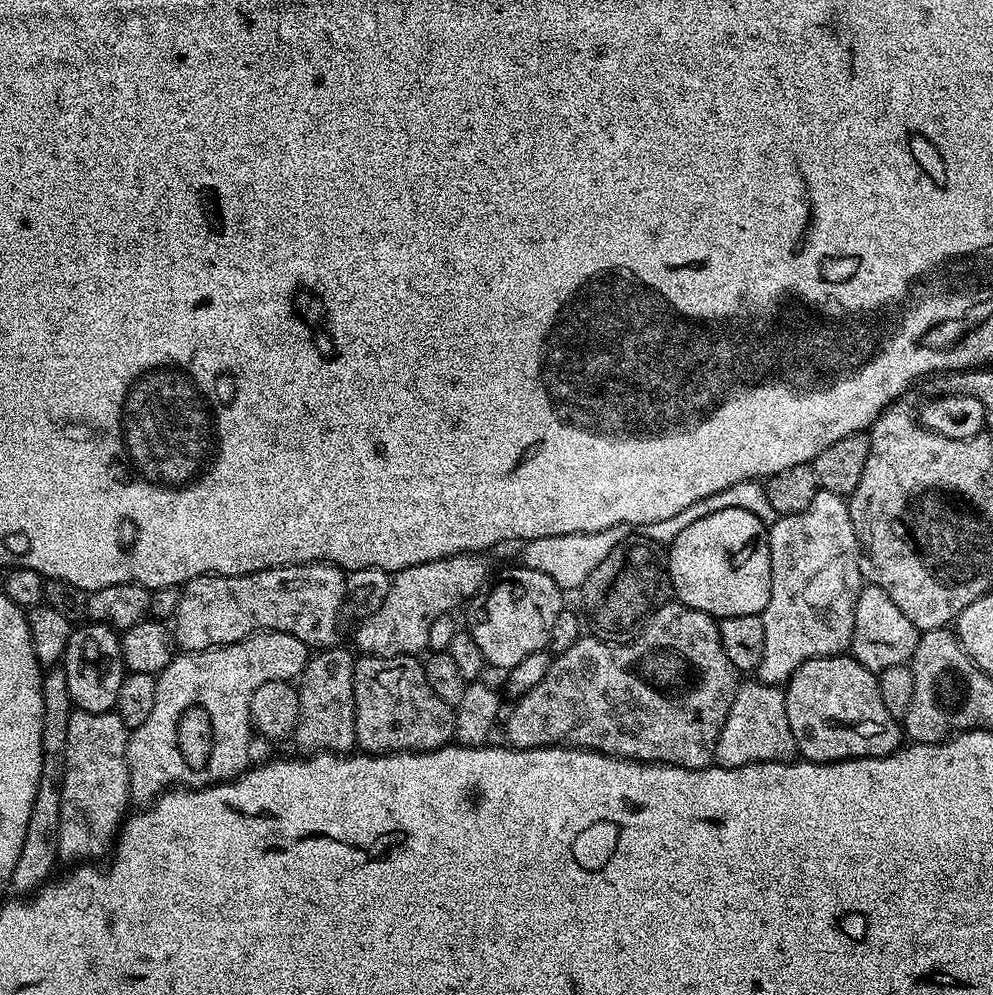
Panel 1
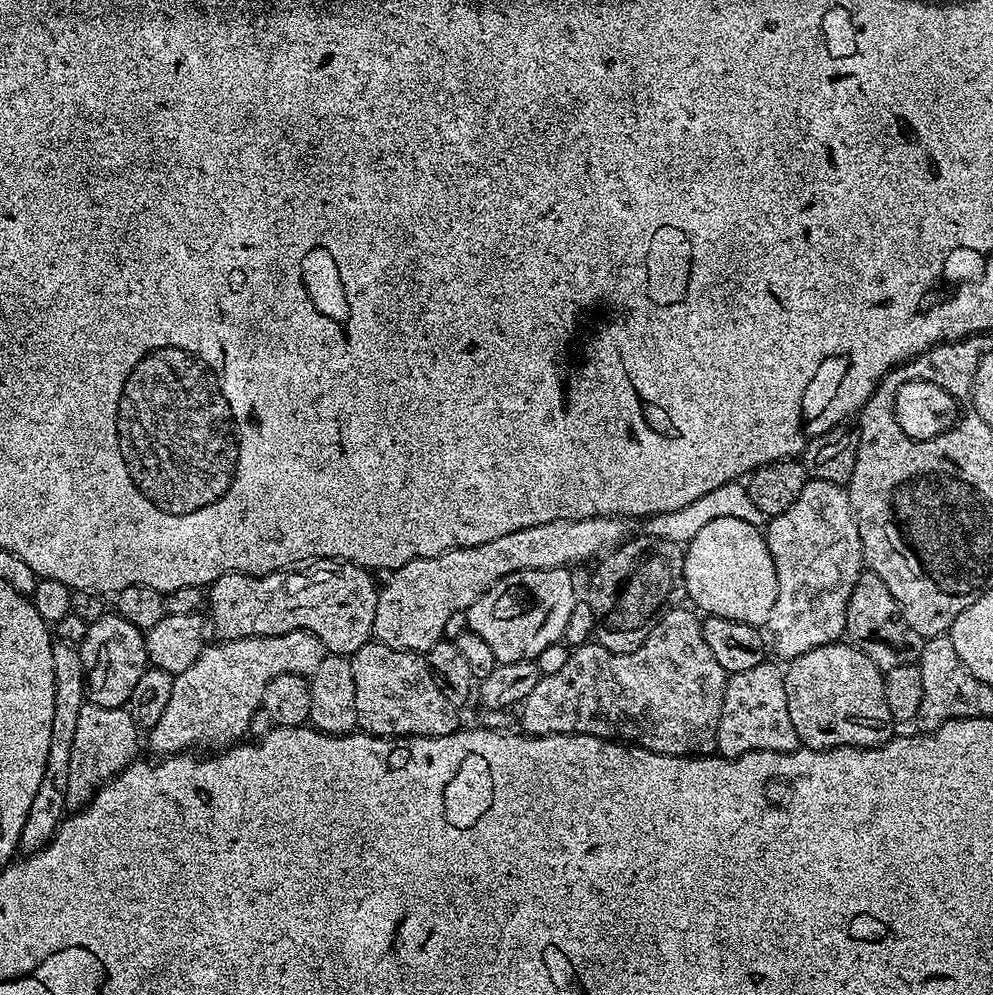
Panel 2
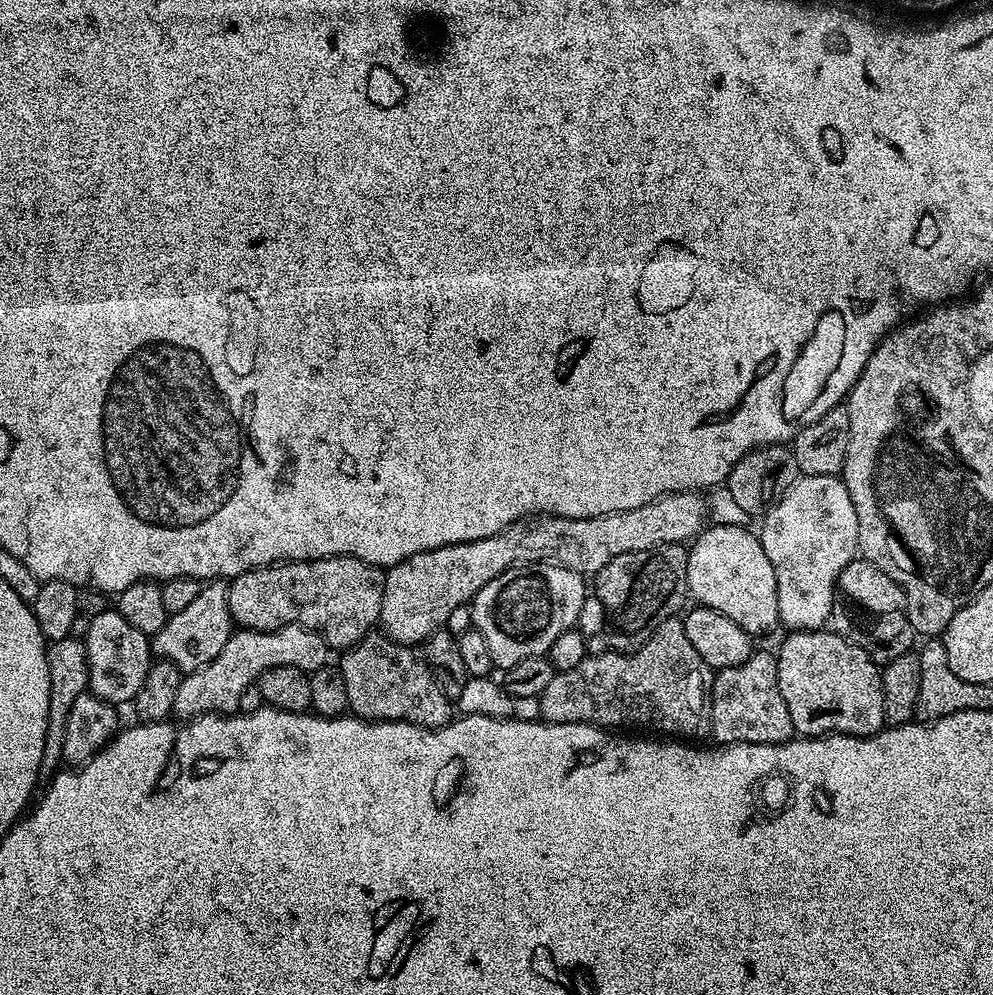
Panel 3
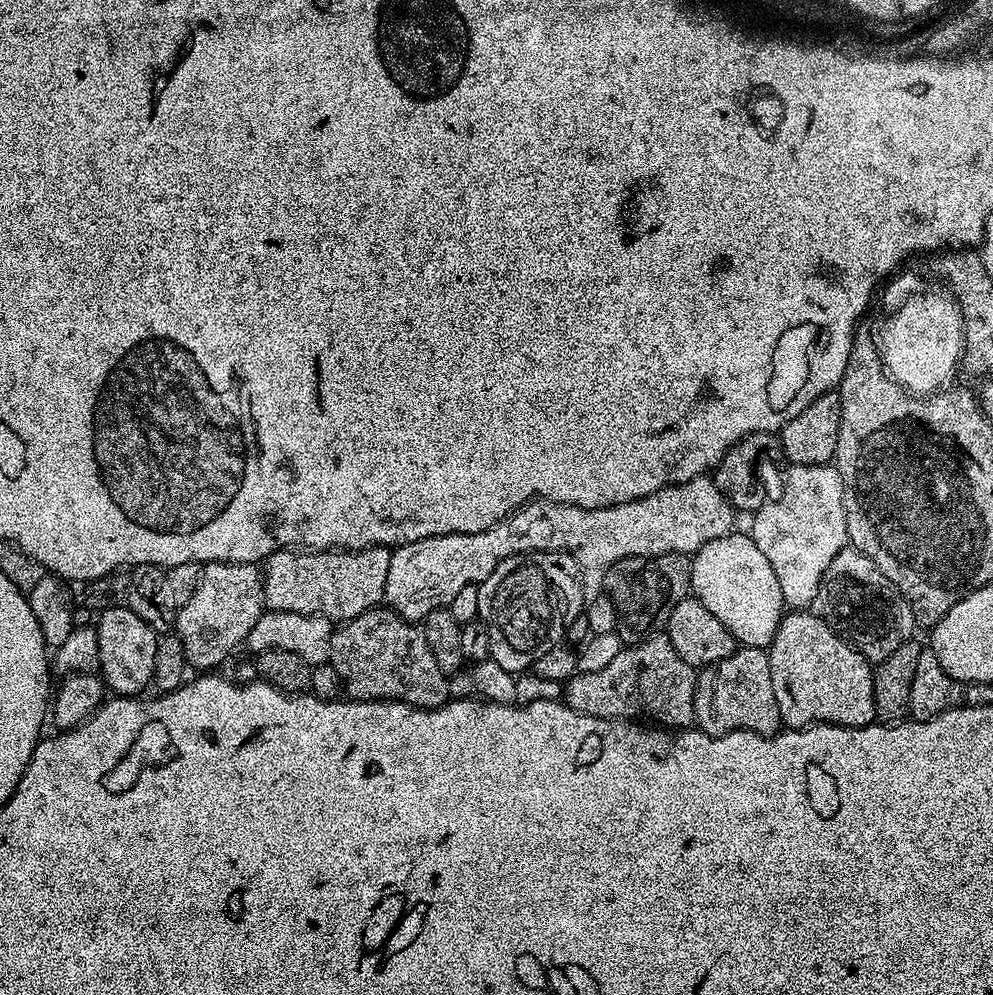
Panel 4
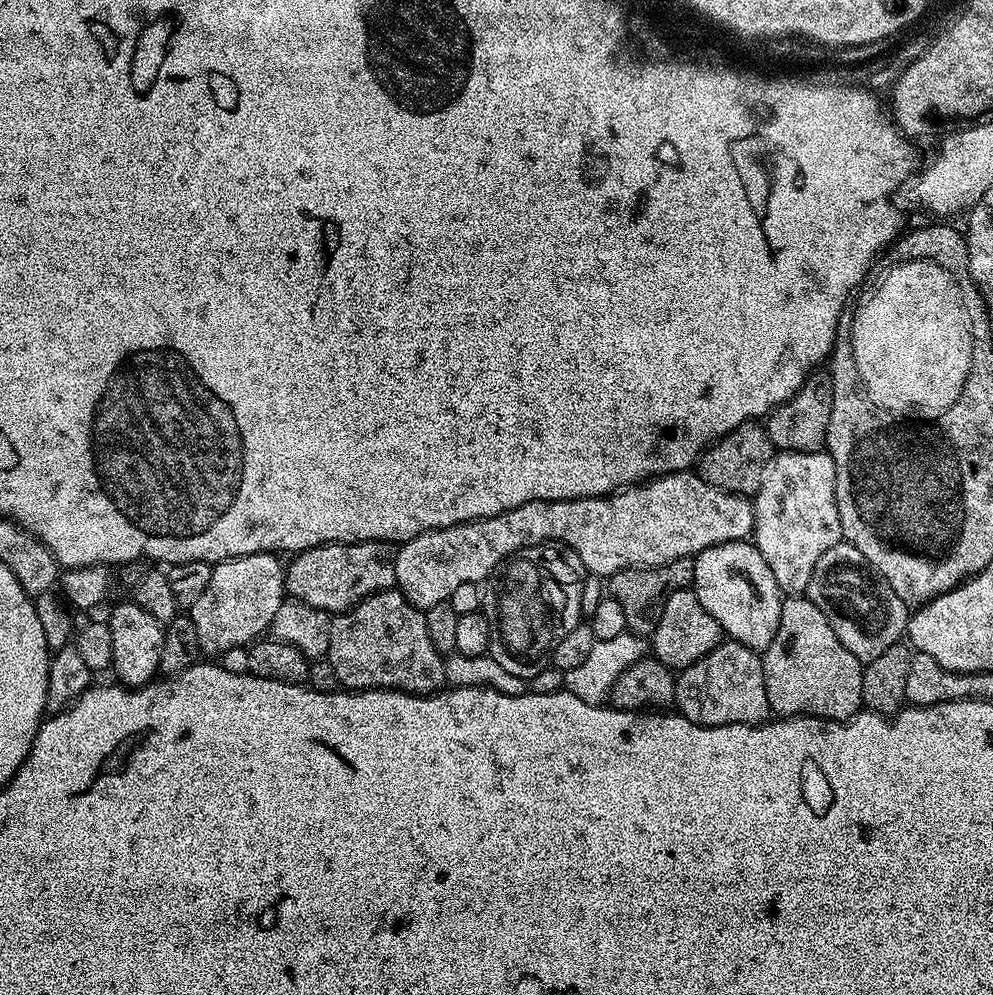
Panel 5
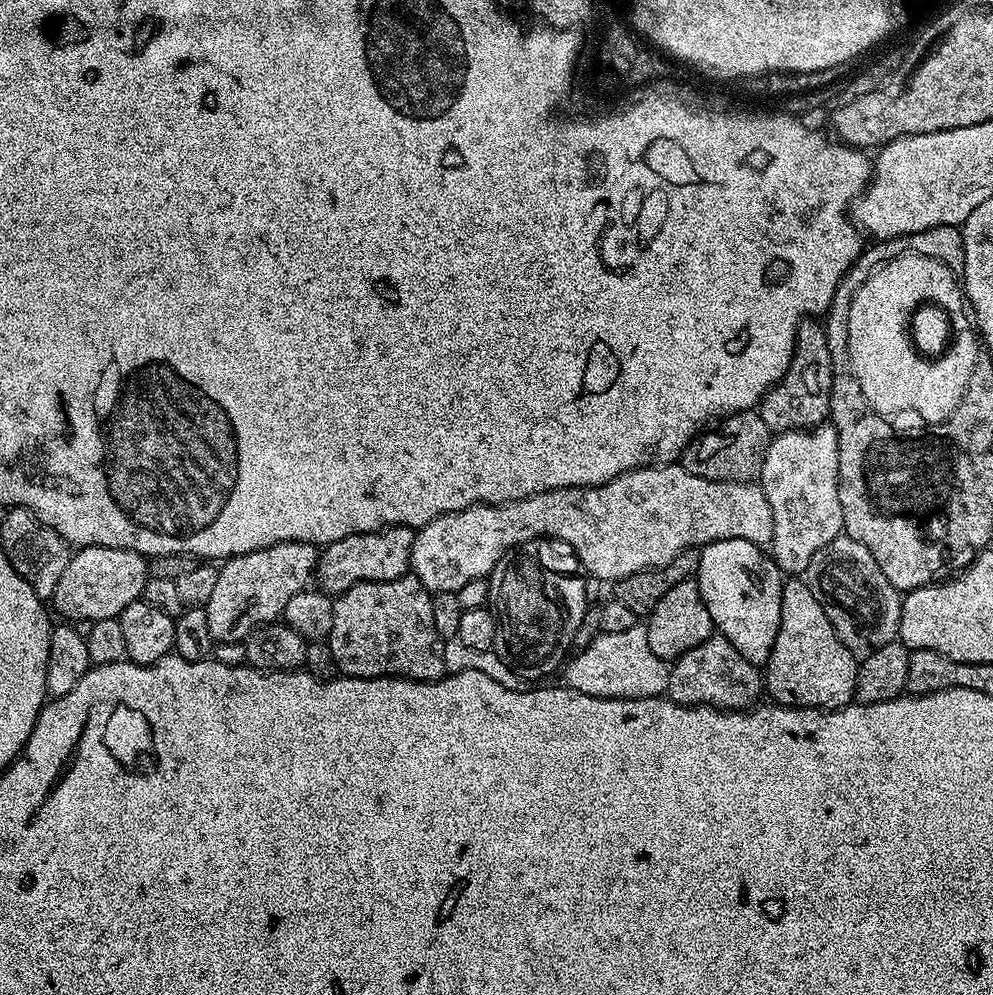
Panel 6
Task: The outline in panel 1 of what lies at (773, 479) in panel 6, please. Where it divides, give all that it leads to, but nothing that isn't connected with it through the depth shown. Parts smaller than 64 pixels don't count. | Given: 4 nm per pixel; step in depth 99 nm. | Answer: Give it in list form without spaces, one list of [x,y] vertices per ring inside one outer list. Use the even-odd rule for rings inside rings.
[[[821,490],[816,493],[814,502],[810,502],[806,510],[779,517],[777,523],[768,529],[768,545],[772,563],[772,585],[770,602],[766,602],[762,613],[766,630],[766,650],[762,650],[758,680],[762,684],[780,686],[807,660],[819,656],[838,656],[851,649],[856,603],[865,580],[860,573],[860,560],[862,564],[860,538],[854,530],[848,500],[833,492]]]

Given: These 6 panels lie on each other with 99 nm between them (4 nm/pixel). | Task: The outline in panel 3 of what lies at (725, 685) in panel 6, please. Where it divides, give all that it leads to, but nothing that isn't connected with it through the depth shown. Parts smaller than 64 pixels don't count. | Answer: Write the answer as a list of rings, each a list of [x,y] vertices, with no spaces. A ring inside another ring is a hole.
[[[753,651],[746,662],[719,669],[712,677],[708,709],[712,723],[710,736],[720,746],[784,744],[793,739],[796,732],[794,722],[790,722],[790,710],[786,710],[786,698],[782,698],[782,690],[778,690],[778,666],[771,651]]]

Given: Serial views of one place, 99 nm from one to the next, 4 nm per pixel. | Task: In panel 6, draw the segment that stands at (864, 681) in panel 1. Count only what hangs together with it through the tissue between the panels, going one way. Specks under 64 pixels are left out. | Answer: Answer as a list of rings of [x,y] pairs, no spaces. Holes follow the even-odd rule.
[[[803,578],[785,579],[778,638],[774,638],[774,650],[770,650],[770,658],[763,673],[767,695],[772,695],[776,699],[773,701],[785,708],[846,708],[853,703],[856,694],[857,667],[857,657],[838,638],[830,618],[826,618],[826,610],[822,610],[822,602],[814,598],[810,586]]]

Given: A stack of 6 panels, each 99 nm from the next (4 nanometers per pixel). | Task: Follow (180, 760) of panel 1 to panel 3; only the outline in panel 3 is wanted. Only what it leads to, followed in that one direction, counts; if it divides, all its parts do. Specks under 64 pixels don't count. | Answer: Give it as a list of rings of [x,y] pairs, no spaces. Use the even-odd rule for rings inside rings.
[[[287,624],[273,632],[251,630],[233,631],[222,654],[196,672],[187,673],[178,686],[178,698],[174,698],[173,713],[180,718],[205,714],[232,714],[239,709],[243,691],[257,683],[266,670],[274,666],[294,666],[304,672],[314,673],[329,663],[330,649],[321,633],[304,628],[300,624]]]

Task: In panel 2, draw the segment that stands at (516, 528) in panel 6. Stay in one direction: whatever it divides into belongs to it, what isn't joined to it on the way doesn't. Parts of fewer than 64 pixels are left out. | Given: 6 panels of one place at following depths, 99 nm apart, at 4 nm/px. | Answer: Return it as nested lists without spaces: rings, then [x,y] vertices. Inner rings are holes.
[[[611,516],[546,522],[542,526],[514,530],[514,534],[502,534],[494,542],[482,542],[482,546],[450,548],[437,556],[412,560],[395,569],[379,589],[372,636],[379,643],[403,652],[427,654],[443,637],[450,614],[467,613],[468,607],[502,578],[527,568],[568,568],[591,552],[607,553],[624,543],[624,524],[623,519]]]

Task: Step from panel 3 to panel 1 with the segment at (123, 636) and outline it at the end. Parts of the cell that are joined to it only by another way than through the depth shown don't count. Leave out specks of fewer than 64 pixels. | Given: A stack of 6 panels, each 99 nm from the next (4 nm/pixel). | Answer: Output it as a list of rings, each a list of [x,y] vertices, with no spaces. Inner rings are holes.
[[[95,622],[85,623],[85,628],[77,627],[68,639],[68,645],[64,651],[62,667],[66,674],[66,686],[73,705],[82,712],[112,712],[116,706],[118,690],[122,686],[126,669],[124,659],[120,657],[120,636],[117,629],[107,628],[104,624]]]

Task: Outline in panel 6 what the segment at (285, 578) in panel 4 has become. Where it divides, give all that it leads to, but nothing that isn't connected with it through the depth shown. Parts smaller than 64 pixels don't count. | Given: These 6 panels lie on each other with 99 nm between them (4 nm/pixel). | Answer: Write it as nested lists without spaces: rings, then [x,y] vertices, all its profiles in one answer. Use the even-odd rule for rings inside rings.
[[[394,524],[378,532],[367,532],[327,545],[319,553],[315,575],[320,576],[319,591],[335,598],[341,592],[350,590],[363,580],[396,580],[409,575],[410,550],[414,546],[416,532]]]

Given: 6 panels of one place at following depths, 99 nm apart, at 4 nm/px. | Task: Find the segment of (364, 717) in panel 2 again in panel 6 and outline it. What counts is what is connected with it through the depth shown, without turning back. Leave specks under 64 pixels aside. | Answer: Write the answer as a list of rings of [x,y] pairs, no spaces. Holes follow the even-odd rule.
[[[417,576],[396,580],[363,580],[335,597],[334,626],[327,643],[334,654],[336,671],[341,677],[373,680],[379,676],[441,680],[444,667],[444,641],[434,626],[433,593],[422,586]]]

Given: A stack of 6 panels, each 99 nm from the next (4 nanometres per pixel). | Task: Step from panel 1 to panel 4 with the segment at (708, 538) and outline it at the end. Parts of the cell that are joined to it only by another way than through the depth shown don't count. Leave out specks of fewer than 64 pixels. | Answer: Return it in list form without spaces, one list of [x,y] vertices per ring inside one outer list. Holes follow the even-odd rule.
[[[733,530],[728,535],[722,538],[714,538],[714,542],[706,542],[706,546],[702,546],[691,557],[692,562],[692,587],[690,589],[691,595],[695,599],[702,602],[702,606],[706,606],[706,610],[710,610],[710,614],[714,614],[714,618],[718,618],[718,622],[722,622],[722,626],[726,626],[726,630],[730,630],[730,634],[735,638],[737,645],[746,648],[762,648],[768,649],[772,645],[774,634],[778,630],[780,620],[783,618],[786,611],[786,605],[782,598],[782,586],[778,586],[778,577],[774,575],[774,569],[771,568],[766,554],[762,554],[762,550],[758,550],[758,546],[753,542],[751,535],[744,536],[739,530]]]

